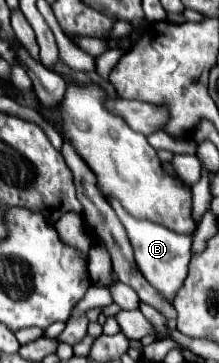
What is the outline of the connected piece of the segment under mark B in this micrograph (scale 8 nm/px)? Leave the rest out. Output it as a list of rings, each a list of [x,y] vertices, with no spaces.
[[[107,197],[107,203],[113,207],[119,221],[123,223],[123,227],[129,235],[129,241],[133,245],[133,251],[135,251],[135,261],[137,261],[141,273],[145,275],[145,279],[149,279],[149,283],[167,301],[173,301],[173,293],[177,293],[177,289],[181,289],[181,281],[185,281],[185,277],[187,277],[187,265],[191,259],[191,239],[193,237],[179,235],[163,225],[157,225],[151,221],[139,221],[135,217],[131,217],[115,197]]]

